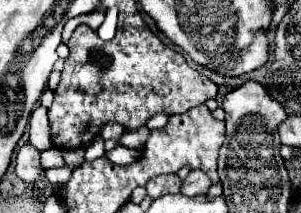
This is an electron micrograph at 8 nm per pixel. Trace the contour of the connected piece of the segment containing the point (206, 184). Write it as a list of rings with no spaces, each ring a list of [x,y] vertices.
[[[190,171],[188,177],[182,181],[182,195],[194,197],[194,195],[206,195],[210,189],[210,179],[204,175],[204,171]]]

